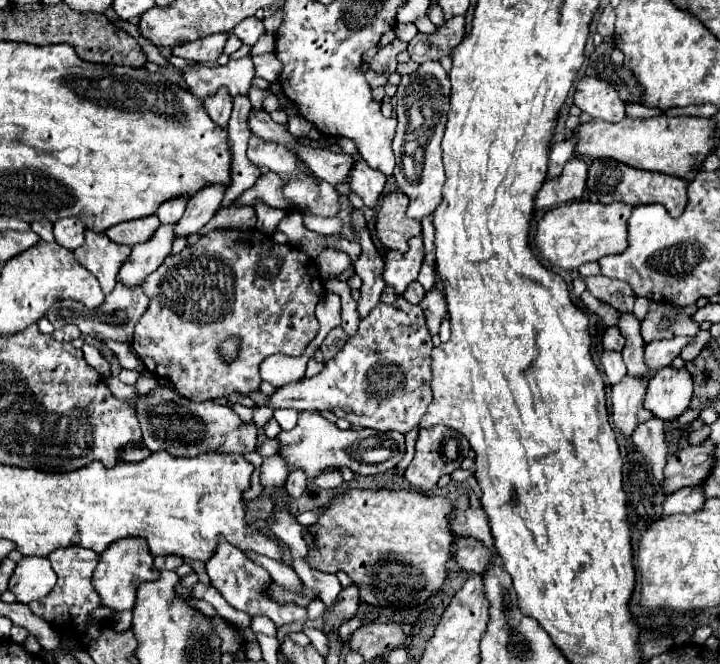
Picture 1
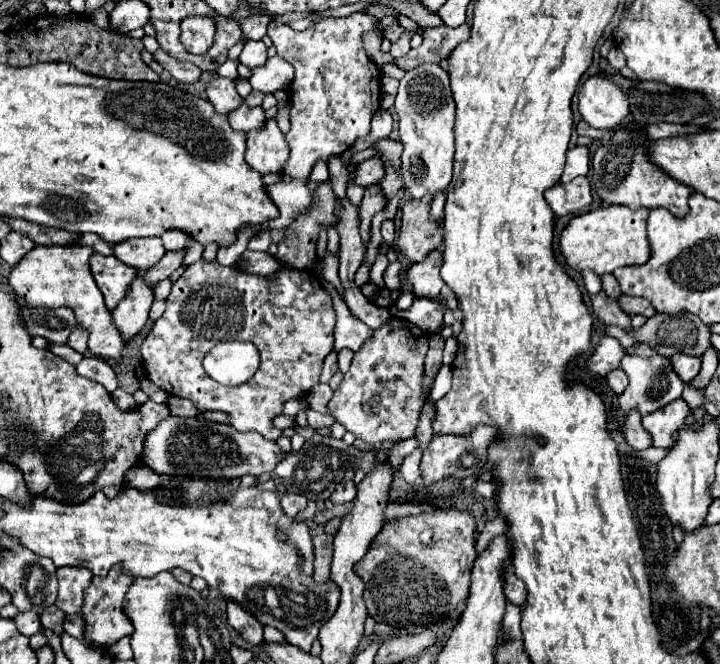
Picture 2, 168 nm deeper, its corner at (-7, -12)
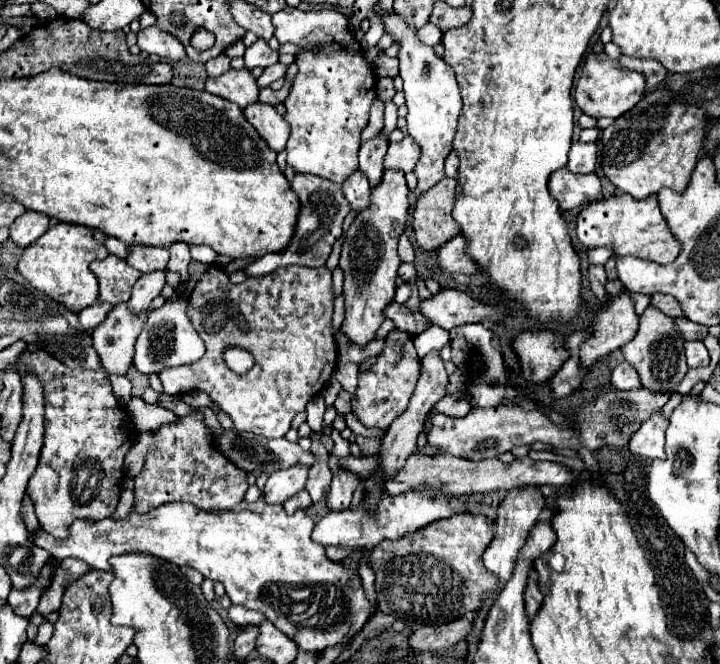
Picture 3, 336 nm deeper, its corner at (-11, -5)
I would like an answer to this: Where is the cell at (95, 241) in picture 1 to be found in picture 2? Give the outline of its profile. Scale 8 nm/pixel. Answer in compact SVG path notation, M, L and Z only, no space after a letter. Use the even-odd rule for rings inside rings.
M101 254L91 256L91 272L109 310L113 310L125 298L131 282L137 278L137 272L127 268L127 264L119 262L115 256Z

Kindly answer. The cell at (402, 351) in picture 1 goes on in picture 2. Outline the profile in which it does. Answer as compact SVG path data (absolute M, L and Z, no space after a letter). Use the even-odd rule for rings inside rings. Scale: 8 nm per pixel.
M393 318L391 324L383 324L383 328L375 330L373 338L355 354L349 372L329 402L331 416L367 444L413 438L425 402L419 380L423 378L427 346L429 334L421 328L399 318Z

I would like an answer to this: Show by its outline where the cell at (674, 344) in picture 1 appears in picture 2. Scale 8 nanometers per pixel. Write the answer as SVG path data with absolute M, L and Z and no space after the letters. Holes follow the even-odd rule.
M675 354L675 356L671 356L671 362L673 362L673 368L683 382L691 382L701 370L701 356Z

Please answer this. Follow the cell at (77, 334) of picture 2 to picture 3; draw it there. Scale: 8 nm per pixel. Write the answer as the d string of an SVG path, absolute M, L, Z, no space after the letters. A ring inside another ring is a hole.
M95 303L91 307L85 307L81 313L79 313L79 323L85 331L93 331L103 319L105 315L113 309L113 305L107 305L107 303Z

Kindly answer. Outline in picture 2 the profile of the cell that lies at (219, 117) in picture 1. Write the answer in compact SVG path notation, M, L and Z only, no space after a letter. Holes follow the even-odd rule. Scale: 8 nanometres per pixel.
M215 76L207 84L207 98L219 114L229 114L241 104L241 96L235 90L235 82L221 76Z

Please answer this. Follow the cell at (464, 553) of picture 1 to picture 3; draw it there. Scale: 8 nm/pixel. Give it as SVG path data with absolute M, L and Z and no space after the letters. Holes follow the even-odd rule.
M533 571L533 573L529 575L527 589L525 589L525 611L527 611L527 617L529 617L529 619L535 617L537 609L541 607L541 603L543 603L543 595L541 595L541 591L539 591L539 587L537 587L537 575L535 575L535 571Z

